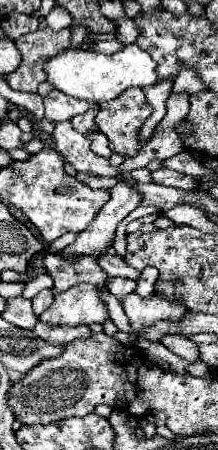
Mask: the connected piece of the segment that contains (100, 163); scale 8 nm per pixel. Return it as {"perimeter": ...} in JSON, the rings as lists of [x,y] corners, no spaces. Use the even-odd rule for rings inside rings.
{"perimeter":[[[71,122],[55,124],[53,140],[55,140],[57,152],[63,154],[65,160],[73,164],[77,172],[87,172],[95,176],[117,176],[119,174],[119,168],[111,166],[109,158],[93,154],[89,140],[85,140],[85,136],[81,136],[71,126]]]}

